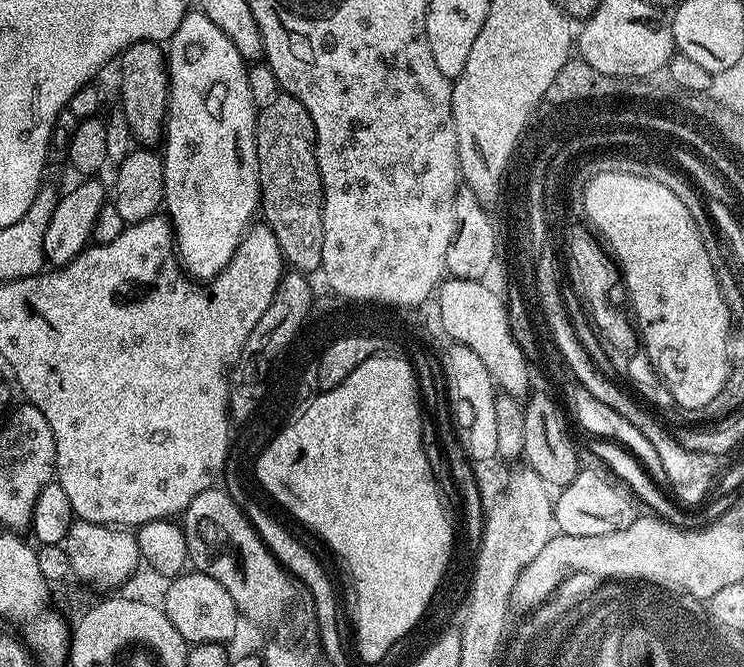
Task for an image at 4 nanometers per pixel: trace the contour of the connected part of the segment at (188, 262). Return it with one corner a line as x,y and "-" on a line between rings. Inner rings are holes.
199,10
189,11
178,30
173,34
166,48
166,63
168,65
168,115
164,122
162,137
162,155
164,158
164,202
166,215
172,221
172,230
176,241
176,251
180,267
193,281
211,282
225,266
232,261
238,246
244,241
244,235
253,227
260,208
260,175
258,174
258,150
256,149
256,113
258,106
250,94
248,81
249,65
238,54
238,46
222,34
222,30
210,18

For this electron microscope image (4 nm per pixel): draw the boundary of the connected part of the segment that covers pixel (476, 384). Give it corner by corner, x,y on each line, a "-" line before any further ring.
458,343
451,347
444,356
444,366
442,362
442,384
446,389
447,407
452,407
452,420
456,423
455,439
464,447
469,461
495,461
498,457
498,418
494,406
498,389
492,382
490,370
486,370
482,358
478,358
474,350

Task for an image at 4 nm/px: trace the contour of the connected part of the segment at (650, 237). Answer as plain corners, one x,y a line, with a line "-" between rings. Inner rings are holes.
600,176
600,180
596,180
596,184
592,184
592,188
588,188
588,211
585,214
587,219
592,221
593,226
591,225
591,227
597,233
600,231
608,239
607,247
614,253
615,263
622,273
622,283
627,289
627,299
630,301
630,306
632,304
633,314
636,315
634,324
638,329
639,339
642,341
642,351
647,354
663,387
668,388
673,396
675,407
677,409
707,409
714,402
714,397
718,395
716,390
720,390
720,384
723,384
724,332
728,332
728,312
724,312
724,304
720,304
720,292
716,292
716,280
712,280
712,268
708,268
708,256
704,256
706,253
704,235
698,230
694,218
690,218
690,210
686,210
686,206
682,206
682,200
678,198
678,194
674,194
674,190
662,186
662,182
657,180
654,182
650,182
649,179
636,180
636,176

